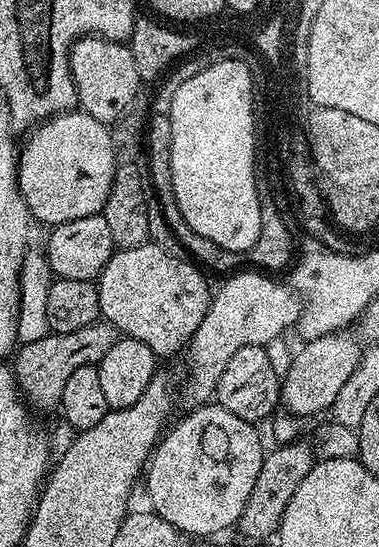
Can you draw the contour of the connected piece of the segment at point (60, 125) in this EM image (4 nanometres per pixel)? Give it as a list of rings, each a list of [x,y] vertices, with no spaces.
[[[71,110],[35,127],[26,138],[26,145],[17,153],[18,185],[31,217],[53,226],[99,215],[116,167],[109,127],[84,111]]]

